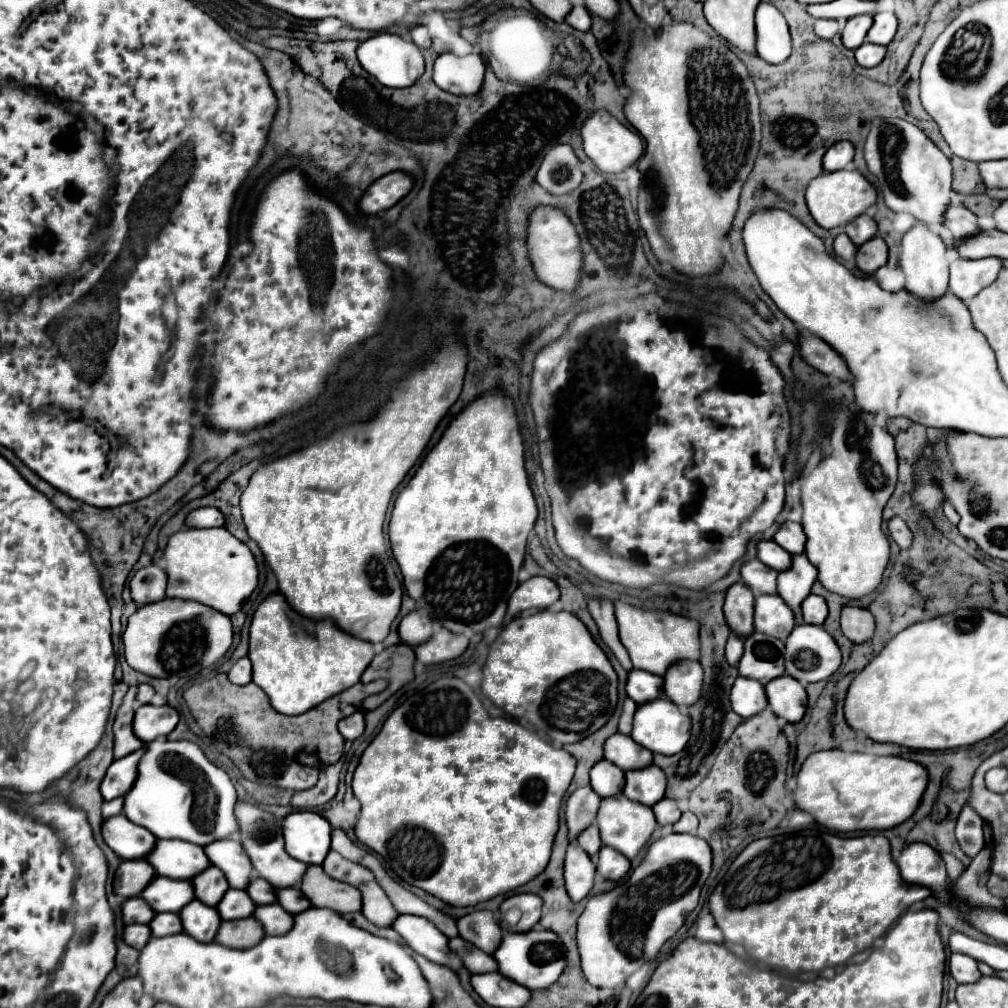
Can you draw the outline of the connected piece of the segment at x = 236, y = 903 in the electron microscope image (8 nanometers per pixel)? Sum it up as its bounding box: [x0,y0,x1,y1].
[217,889,255,921]

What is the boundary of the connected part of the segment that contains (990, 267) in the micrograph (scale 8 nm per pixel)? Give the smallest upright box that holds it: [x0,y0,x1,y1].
[949,259,1001,303]

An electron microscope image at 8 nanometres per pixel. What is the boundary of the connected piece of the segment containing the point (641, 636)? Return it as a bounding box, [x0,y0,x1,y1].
[615,601,699,677]

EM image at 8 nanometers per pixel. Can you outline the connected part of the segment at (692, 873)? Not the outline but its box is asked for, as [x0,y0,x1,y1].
[577,833,711,989]

